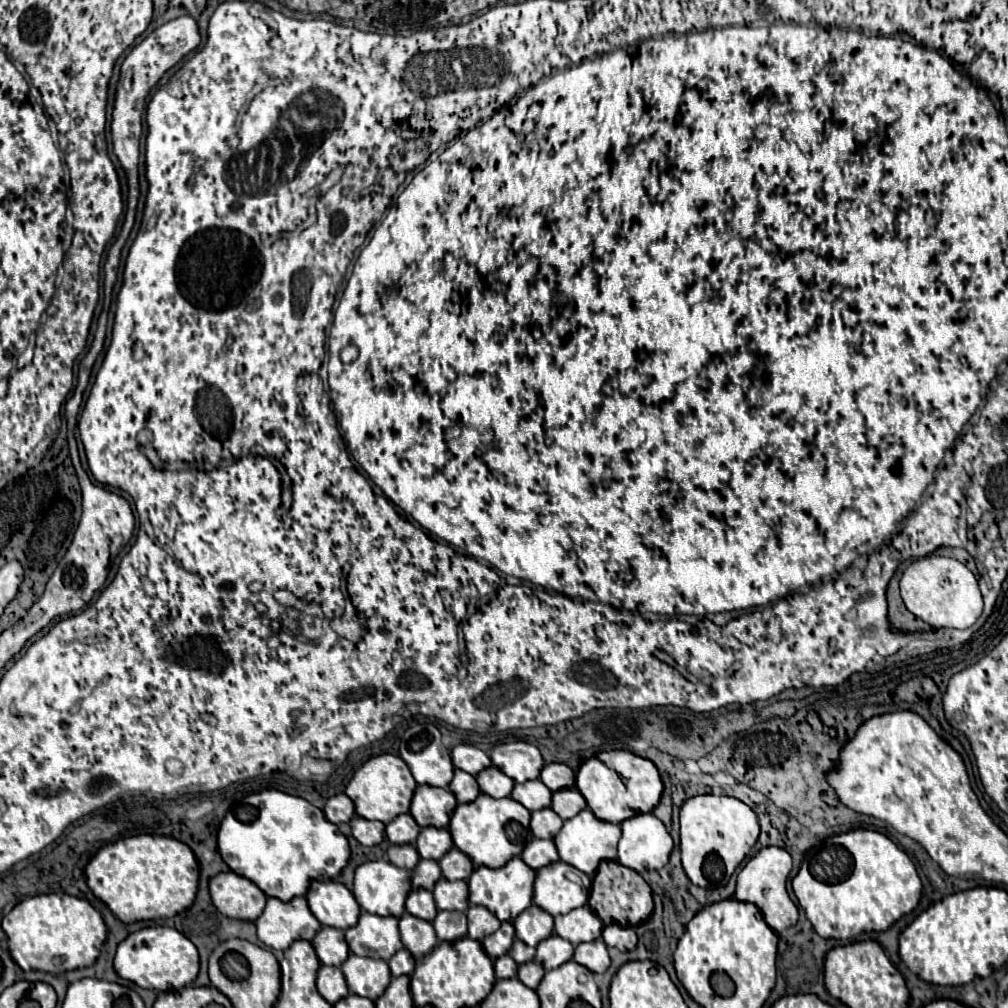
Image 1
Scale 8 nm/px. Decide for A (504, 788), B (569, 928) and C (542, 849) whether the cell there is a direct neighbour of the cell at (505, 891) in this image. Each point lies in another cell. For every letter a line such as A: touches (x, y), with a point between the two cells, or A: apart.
A: apart
B: apart
C: touches (527, 864)

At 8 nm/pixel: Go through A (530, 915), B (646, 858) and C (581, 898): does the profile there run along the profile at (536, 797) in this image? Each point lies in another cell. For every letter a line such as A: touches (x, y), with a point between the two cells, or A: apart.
A: apart
B: apart
C: apart

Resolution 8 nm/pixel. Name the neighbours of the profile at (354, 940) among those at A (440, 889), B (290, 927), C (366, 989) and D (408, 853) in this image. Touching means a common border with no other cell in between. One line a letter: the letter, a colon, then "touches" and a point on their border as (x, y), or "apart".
A: apart
B: apart
C: touches (369, 956)
D: apart

